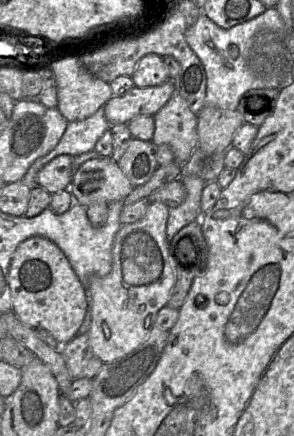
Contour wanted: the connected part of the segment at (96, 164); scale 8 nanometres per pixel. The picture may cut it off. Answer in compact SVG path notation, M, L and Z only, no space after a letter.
M111 157L90 159L75 171L67 190L84 207L95 202L124 201L134 186Z

